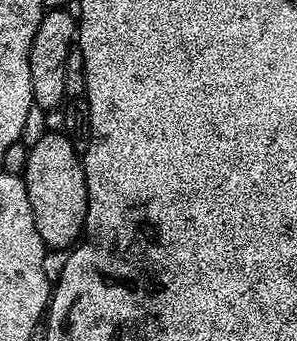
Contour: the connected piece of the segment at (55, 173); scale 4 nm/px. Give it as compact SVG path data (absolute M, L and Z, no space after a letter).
M47 132L39 144L28 147L29 155L25 165L25 187L35 216L35 228L45 241L46 247L65 250L72 247L82 237L89 201L87 200L87 180L82 155L73 147L68 133Z

